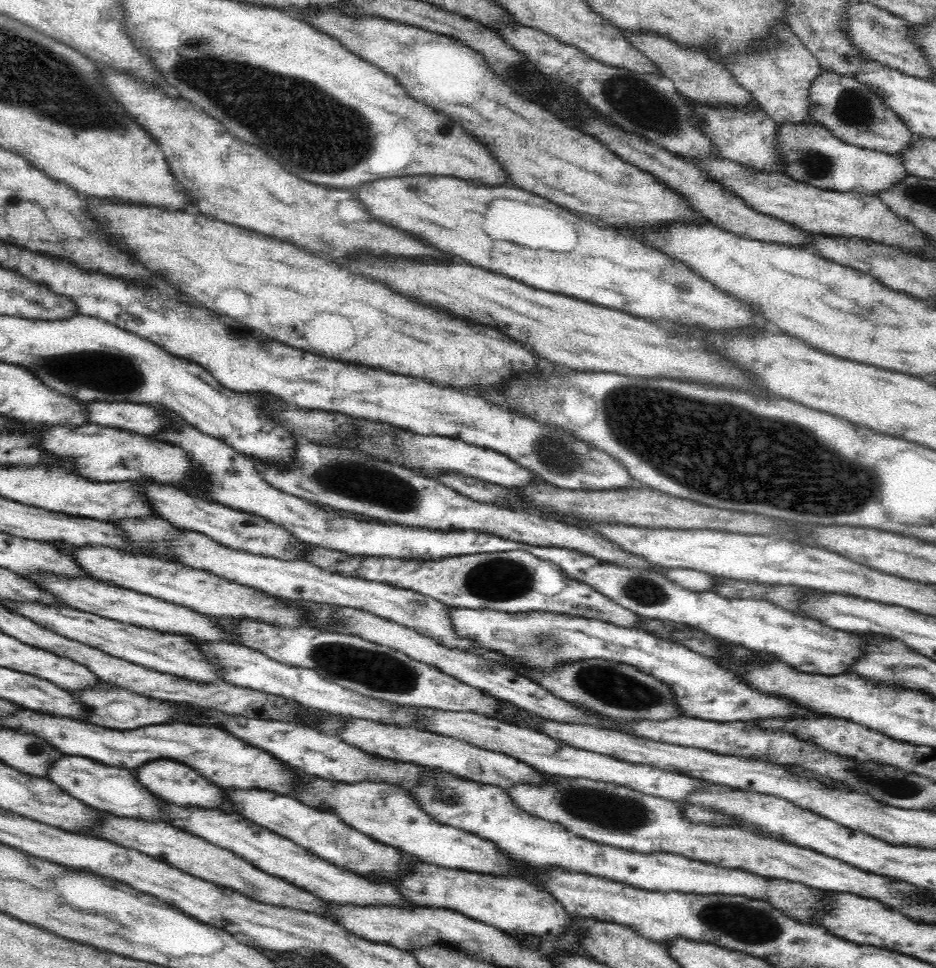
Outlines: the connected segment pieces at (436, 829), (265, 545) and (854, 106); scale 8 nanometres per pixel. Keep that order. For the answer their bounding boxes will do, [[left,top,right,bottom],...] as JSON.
[[295,775,541,887],[136,480,312,562],[806,70,917,155]]

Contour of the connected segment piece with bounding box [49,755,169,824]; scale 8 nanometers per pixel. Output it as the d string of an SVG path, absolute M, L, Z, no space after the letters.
M64 755L51 767L49 781L84 804L110 815L169 824L165 816L166 802L150 792L128 769L105 766L82 756Z

